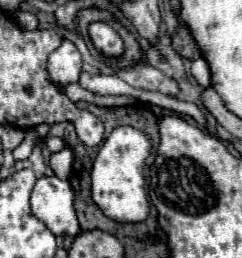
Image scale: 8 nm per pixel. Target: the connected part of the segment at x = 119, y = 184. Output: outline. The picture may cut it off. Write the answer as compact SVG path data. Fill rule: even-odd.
M118 126L100 146L100 152L94 160L92 168L92 198L100 206L100 210L118 222L142 222L148 212L150 204L144 192L144 160L150 154L150 138L132 128L132 126Z

